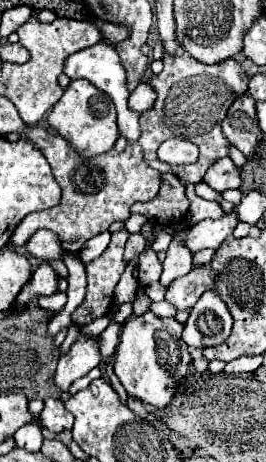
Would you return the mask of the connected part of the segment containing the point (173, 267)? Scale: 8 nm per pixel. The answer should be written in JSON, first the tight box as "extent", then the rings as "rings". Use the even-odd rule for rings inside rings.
{"extent":[161,228,191,286],"rings":[[[187,228],[179,230],[175,236],[173,236],[173,242],[167,250],[167,258],[163,260],[163,274],[161,274],[161,284],[163,286],[169,286],[175,278],[179,276],[185,276],[187,270],[191,270],[191,252],[183,246],[183,236],[185,236]]]}

